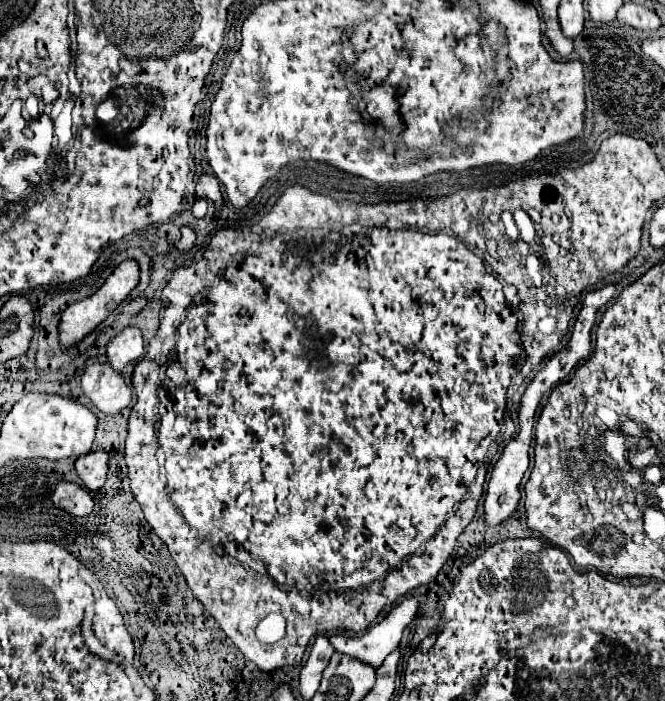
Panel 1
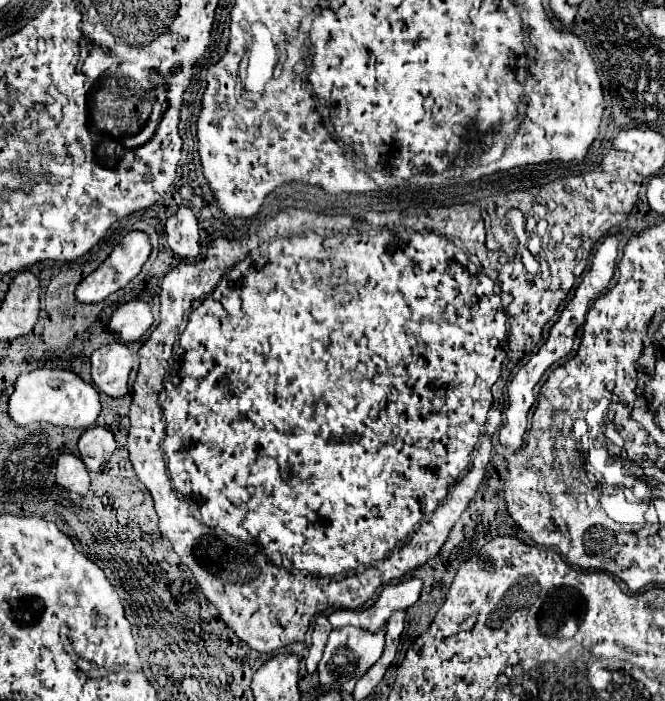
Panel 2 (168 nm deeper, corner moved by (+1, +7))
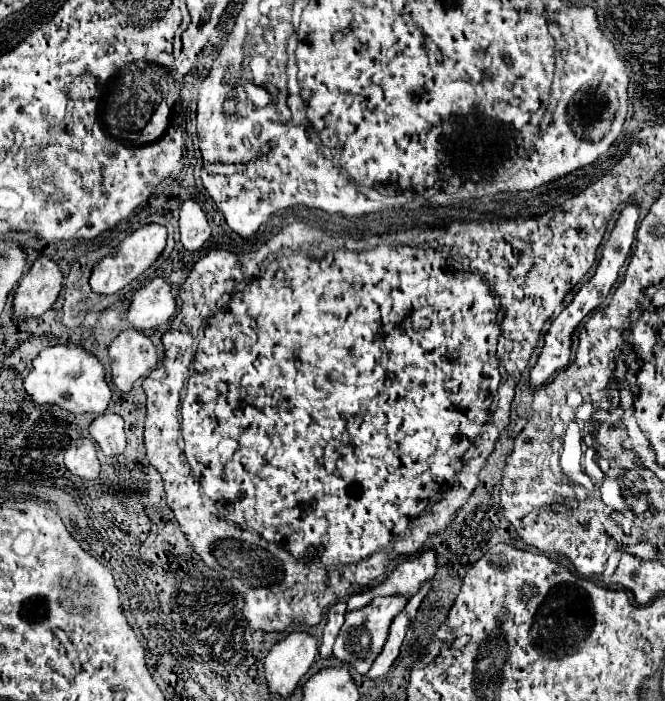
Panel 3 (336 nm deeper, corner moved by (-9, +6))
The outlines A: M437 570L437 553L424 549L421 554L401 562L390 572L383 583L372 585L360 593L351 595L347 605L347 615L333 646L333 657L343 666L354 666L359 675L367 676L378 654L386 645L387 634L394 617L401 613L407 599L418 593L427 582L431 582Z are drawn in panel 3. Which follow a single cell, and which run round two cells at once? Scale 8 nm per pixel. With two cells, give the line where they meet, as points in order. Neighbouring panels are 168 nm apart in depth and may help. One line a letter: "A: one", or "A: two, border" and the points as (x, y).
A: two, border (406, 600), (400, 594), (376, 596), (367, 605), (347, 612)

